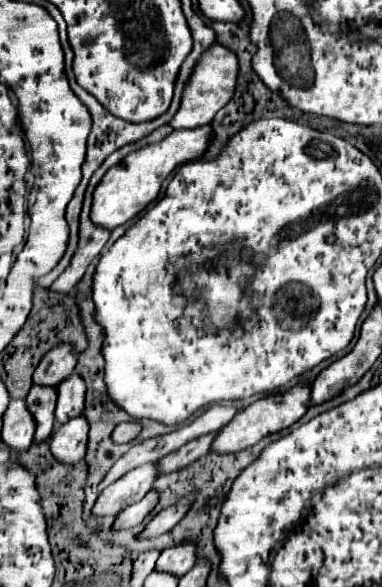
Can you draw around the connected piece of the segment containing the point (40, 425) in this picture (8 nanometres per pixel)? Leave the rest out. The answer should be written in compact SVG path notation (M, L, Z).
M32 385L26 401L30 413L36 419L36 441L44 441L50 437L54 427L54 409L56 409L56 387L50 385Z

